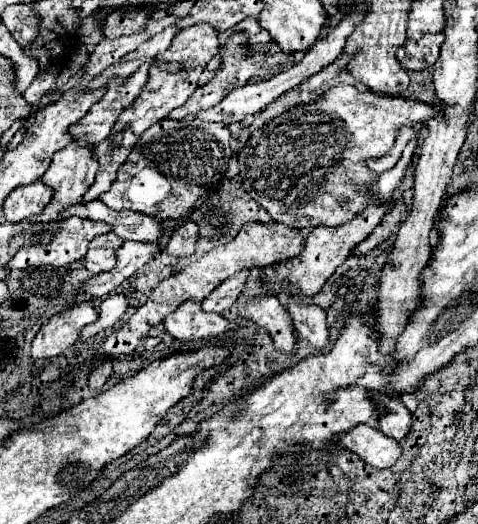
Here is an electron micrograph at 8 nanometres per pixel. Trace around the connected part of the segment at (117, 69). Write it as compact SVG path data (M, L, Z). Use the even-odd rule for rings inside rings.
M133 60L133 62L121 62L121 64L115 64L115 66L109 66L101 76L97 76L89 88L101 88L101 86L107 86L115 76L129 76L133 74L137 68L141 66L141 60Z

